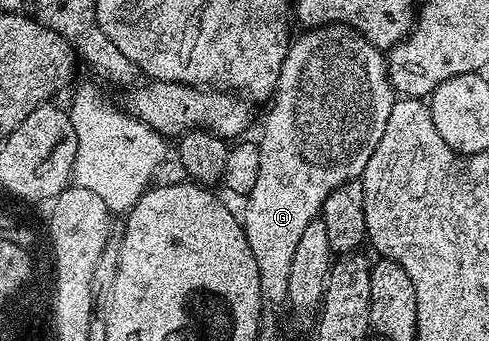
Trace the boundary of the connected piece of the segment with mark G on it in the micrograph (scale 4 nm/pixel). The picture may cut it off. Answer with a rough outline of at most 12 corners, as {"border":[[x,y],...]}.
{"border":[[296,38],[241,211],[264,304],[393,109],[384,52]]}

